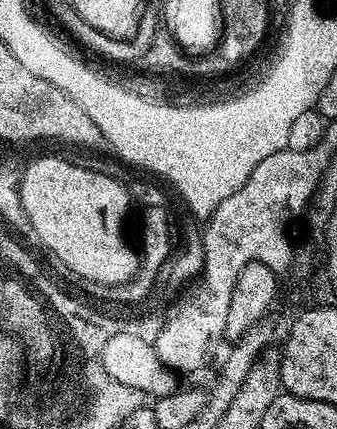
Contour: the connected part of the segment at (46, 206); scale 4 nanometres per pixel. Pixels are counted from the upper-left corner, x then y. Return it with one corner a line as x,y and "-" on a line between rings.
40,157
25,167
19,178
21,207
28,217
28,224
35,240
40,240
62,264
65,270
95,283
121,285
136,273
140,266
137,250
128,246
124,238
124,216
130,206
129,190
112,177
104,173
95,173
92,169
83,169
80,165
71,165
60,157

